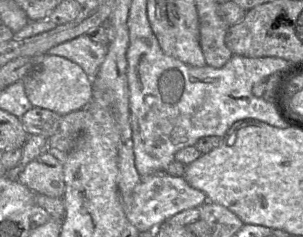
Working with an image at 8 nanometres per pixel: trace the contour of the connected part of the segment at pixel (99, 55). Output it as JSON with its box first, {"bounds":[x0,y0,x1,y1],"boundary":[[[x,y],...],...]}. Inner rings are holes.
{"bounds":[47,35,107,80],"boundary":[[[81,35],[52,47],[47,54],[76,63],[93,80],[105,59],[107,46],[92,42],[87,35]]]}

